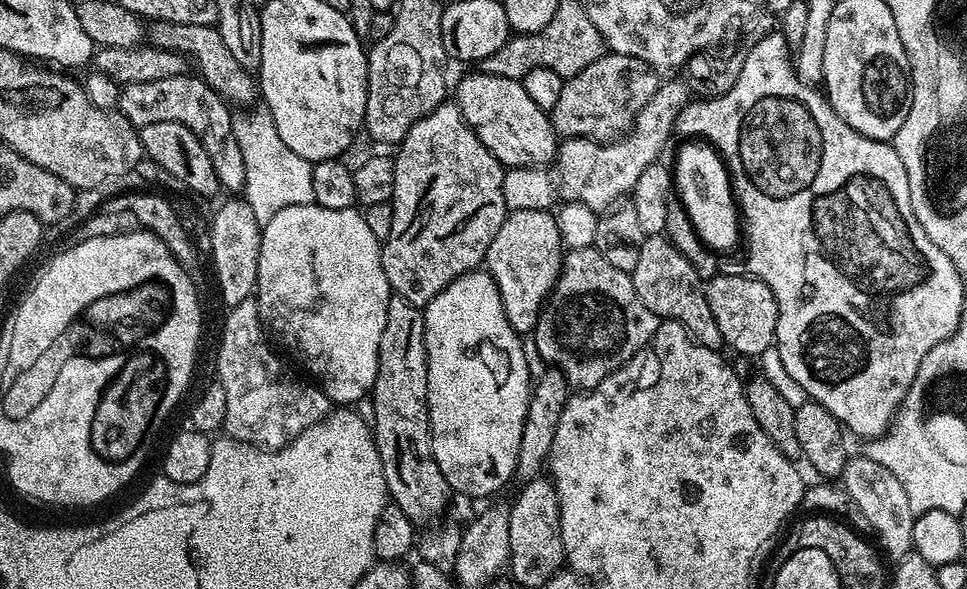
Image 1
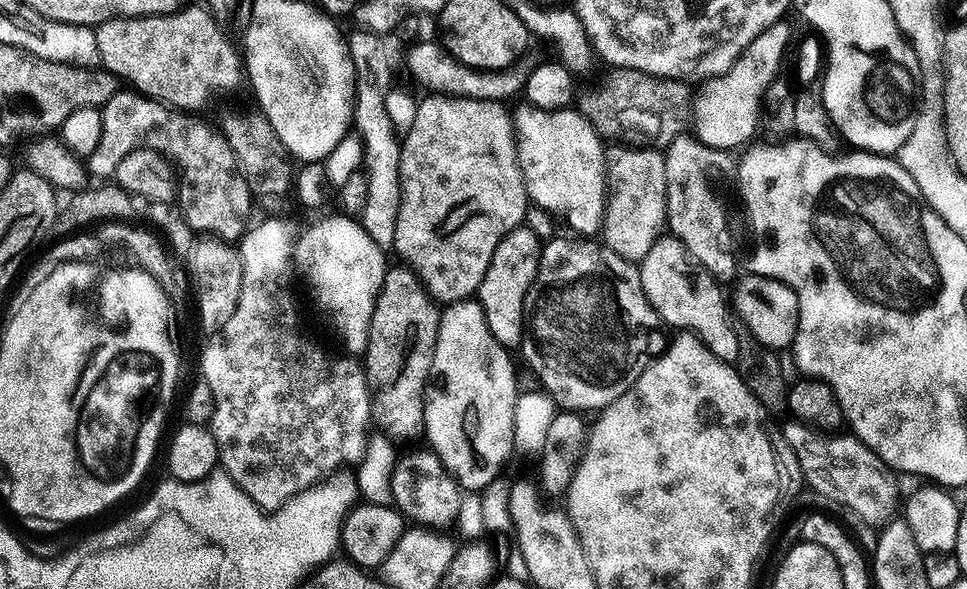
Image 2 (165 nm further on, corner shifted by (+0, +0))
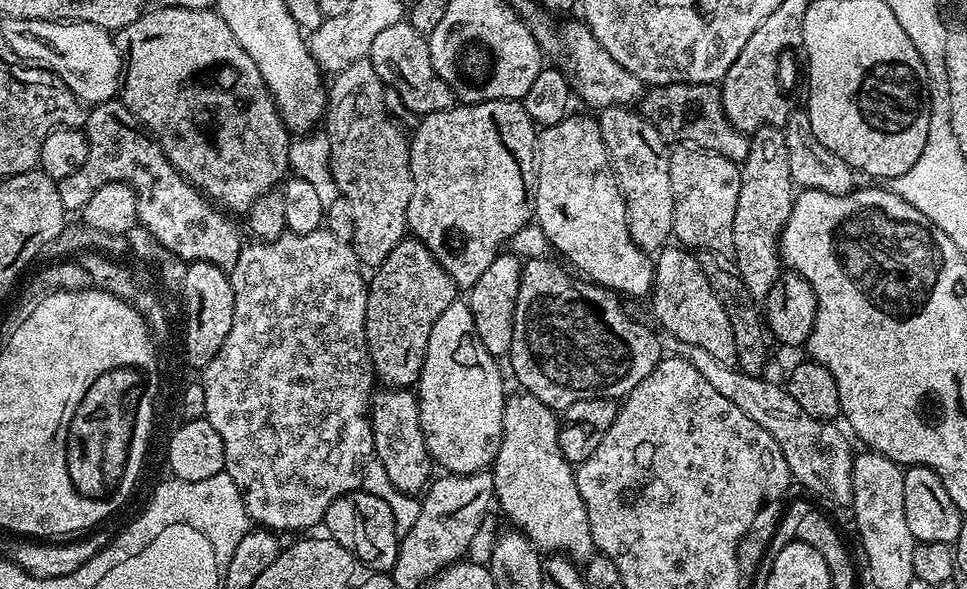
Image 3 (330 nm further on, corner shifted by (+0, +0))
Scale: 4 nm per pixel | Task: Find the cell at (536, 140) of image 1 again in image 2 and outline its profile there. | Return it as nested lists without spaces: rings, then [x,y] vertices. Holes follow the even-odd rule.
[[[520,102],[517,106],[516,112],[511,113],[512,130],[516,134],[516,161],[522,170],[522,178],[524,185],[528,191],[529,201],[535,207],[544,209],[549,214],[557,214],[561,212],[562,215],[568,219],[568,224],[573,228],[573,233],[579,234],[584,238],[592,238],[601,231],[602,221],[604,219],[604,202],[606,199],[606,144],[600,135],[594,130],[594,126],[590,126],[590,122],[583,116],[575,107],[569,106],[566,108],[559,108],[558,110],[542,110],[538,106],[529,104],[527,102]]]

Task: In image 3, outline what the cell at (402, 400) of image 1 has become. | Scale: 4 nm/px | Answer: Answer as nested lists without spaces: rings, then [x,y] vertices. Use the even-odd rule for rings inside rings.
[[[405,238],[375,269],[376,277],[371,277],[366,298],[366,342],[368,343],[368,359],[375,379],[389,388],[411,389],[420,379],[420,371],[424,365],[426,346],[430,342],[430,330],[434,330],[434,322],[442,315],[442,310],[457,299],[458,289],[450,278],[450,274],[430,254],[430,250],[415,238]]]

